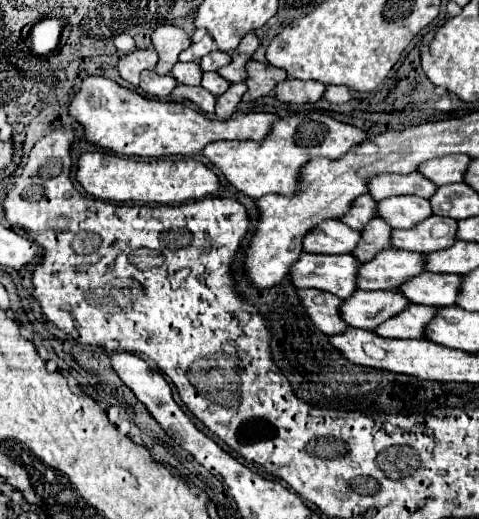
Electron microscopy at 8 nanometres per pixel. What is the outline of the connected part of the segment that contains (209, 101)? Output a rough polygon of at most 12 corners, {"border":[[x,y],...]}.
{"border":[[179,84],[171,100],[189,100],[213,114],[215,96],[201,86]]}

